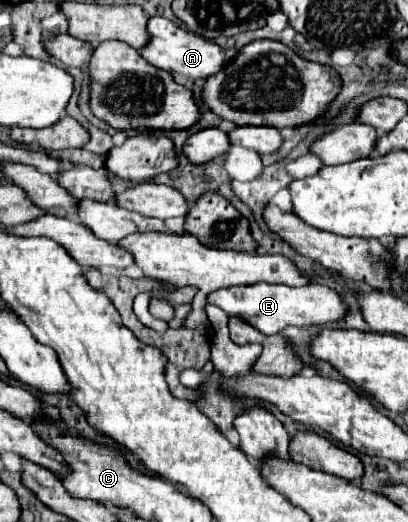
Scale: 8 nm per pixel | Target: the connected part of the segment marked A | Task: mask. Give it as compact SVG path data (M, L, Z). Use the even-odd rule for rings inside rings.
M150 17L148 31L150 31L152 39L140 51L140 55L144 59L148 59L152 65L156 65L158 69L164 69L164 71L172 73L172 77L184 87L192 87L196 79L208 79L212 75L216 75L228 63L228 59L224 55L224 49L220 45L216 45L214 41L206 41L200 35L194 35L190 31L184 31L184 29L176 27L166 17Z

